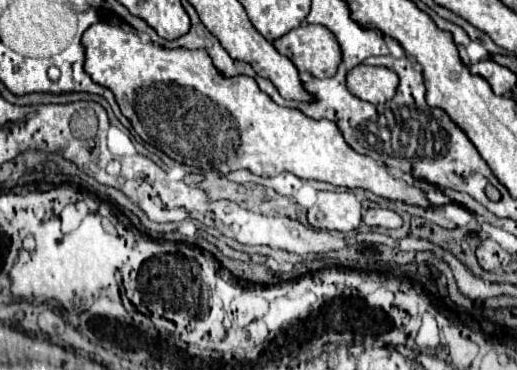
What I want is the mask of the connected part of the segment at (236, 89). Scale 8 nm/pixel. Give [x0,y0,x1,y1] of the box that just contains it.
[82,22,430,208]

